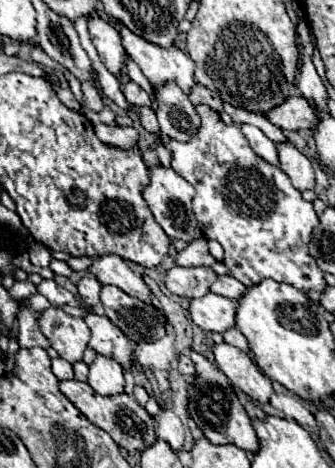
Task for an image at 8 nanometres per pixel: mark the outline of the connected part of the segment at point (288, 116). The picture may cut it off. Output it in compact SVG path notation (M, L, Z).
M292 96L280 106L274 106L270 112L266 112L266 120L282 130L312 128L318 122L314 108L310 108L310 102L302 96Z

